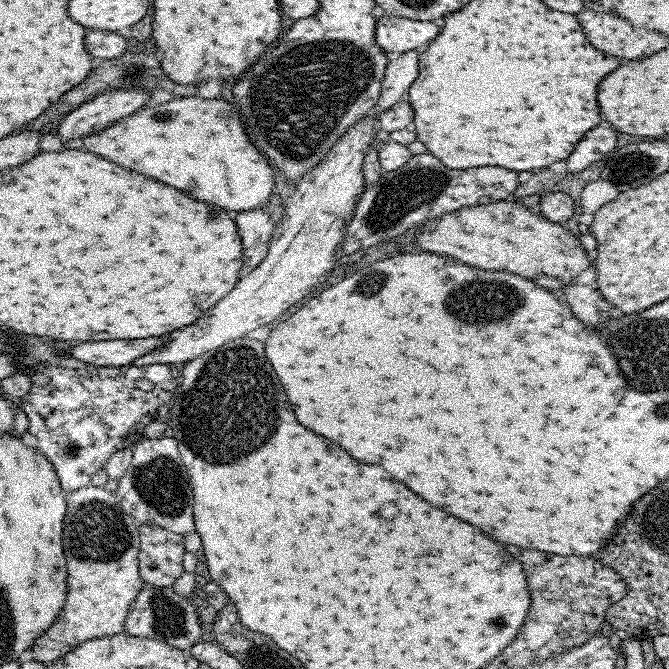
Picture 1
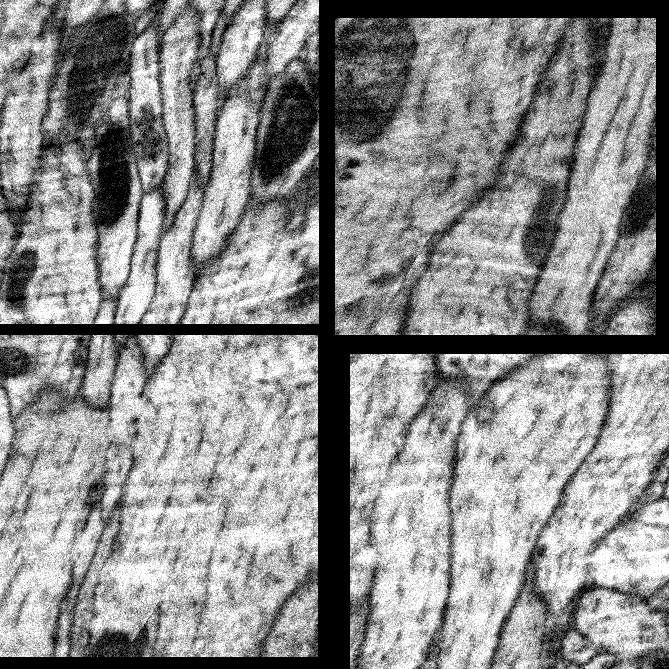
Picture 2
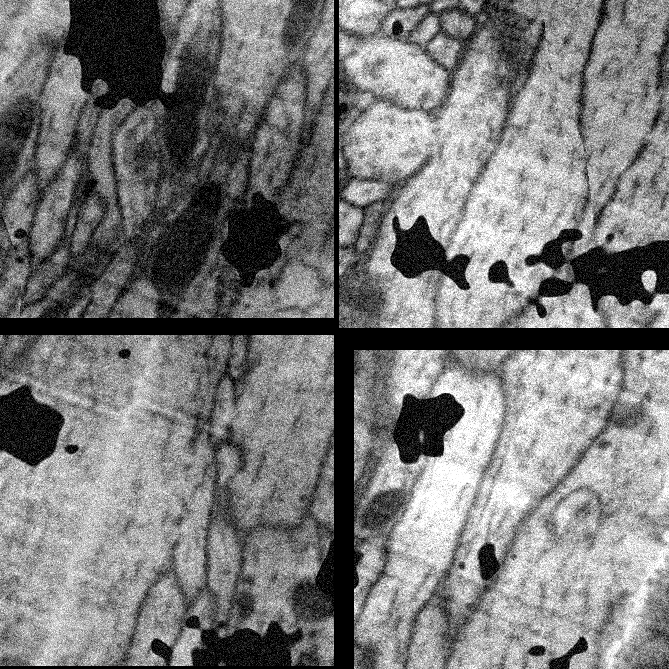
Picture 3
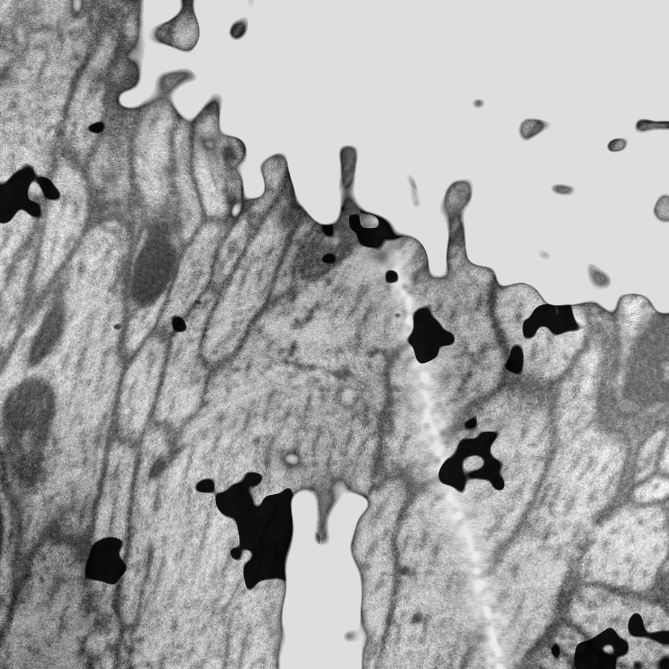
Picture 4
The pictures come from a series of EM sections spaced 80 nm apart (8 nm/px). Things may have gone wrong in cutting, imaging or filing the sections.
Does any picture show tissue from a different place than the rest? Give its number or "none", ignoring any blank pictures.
1

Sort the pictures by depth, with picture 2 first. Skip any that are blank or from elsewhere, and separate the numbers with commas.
2, 3, 4

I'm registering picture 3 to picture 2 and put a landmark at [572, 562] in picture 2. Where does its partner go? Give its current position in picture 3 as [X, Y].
[457, 139]

